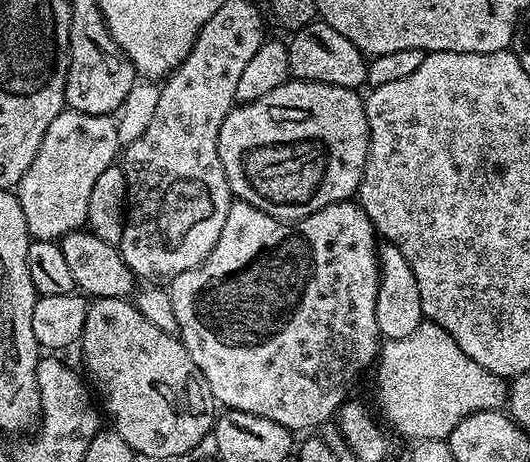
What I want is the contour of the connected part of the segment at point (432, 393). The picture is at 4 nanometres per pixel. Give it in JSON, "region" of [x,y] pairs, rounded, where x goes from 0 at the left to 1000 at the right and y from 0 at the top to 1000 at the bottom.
{"region":[[[798,695],[791,712],[783,712],[783,721],[768,729],[732,736],[715,762],[708,788],[709,803],[713,881],[709,887],[736,926],[742,922],[760,948],[772,950],[770,955],[845,950],[851,929],[866,920],[874,903],[889,903],[889,894],[906,890],[934,890],[951,883],[957,872],[955,823],[911,799],[904,781],[889,781],[889,773],[881,773],[881,764],[874,764],[874,755],[858,747],[858,729],[851,729],[843,712],[808,695]]]}

